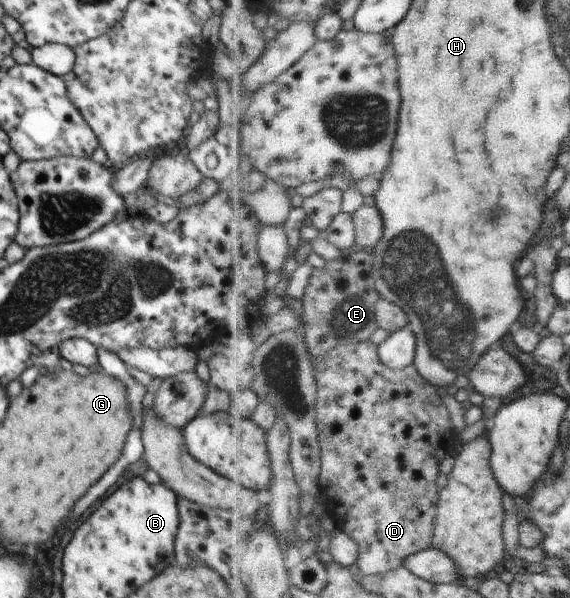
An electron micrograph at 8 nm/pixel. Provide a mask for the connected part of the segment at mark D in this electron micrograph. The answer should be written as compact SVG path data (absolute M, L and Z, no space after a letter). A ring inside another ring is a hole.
M370 340L357 342L354 344L340 345L338 348L333 349L333 351L330 351L329 353L326 353L325 355L321 355L318 358L314 359L313 363L313 365L315 365L315 371L317 371L317 385L319 385L319 399L317 401L317 425L319 425L318 432L322 445L322 487L325 487L325 489L327 489L327 491L325 491L325 494L328 496L329 500L333 499L335 500L335 503L337 503L336 512L339 513L339 517L343 517L341 519L343 519L345 522L345 531L347 531L347 533L349 533L349 535L351 535L351 537L353 537L353 539L357 541L357 545L359 545L359 561L357 563L356 569L363 575L363 577L389 573L390 571L393 571L399 567L405 566L407 563L407 559L413 557L413 555L417 555L422 551L427 551L428 549L432 548L435 532L437 531L437 525L435 525L435 521L437 521L437 516L439 515L439 506L441 505L442 496L442 490L439 489L439 485L437 485L437 481L439 481L439 477L441 477L441 463L445 461L445 457L450 456L449 451L454 449L454 447L456 446L456 440L459 437L459 435L455 432L452 423L452 411L449 409L447 403L445 403L443 395L439 392L439 388L436 385L433 385L433 383L431 383L429 379L425 379L425 377L423 377L423 373L419 371L417 364L410 365L409 367L406 367L402 370L396 370L393 369L391 366L385 365L385 363L383 363L382 357L380 356L379 347L379 344L377 345L377 343L373 343L373 341Z

